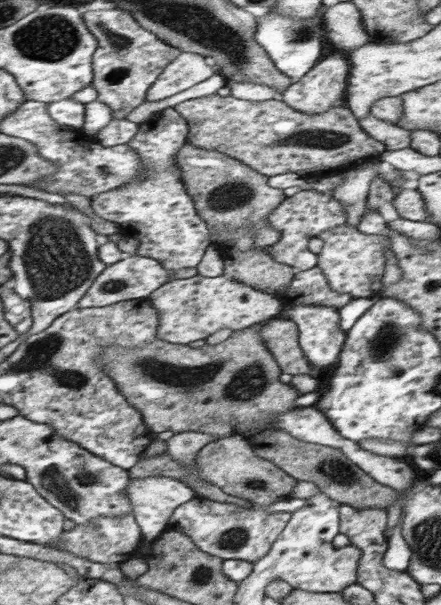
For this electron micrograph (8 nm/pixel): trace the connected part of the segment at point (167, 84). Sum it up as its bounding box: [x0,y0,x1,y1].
[149,51,215,102]

